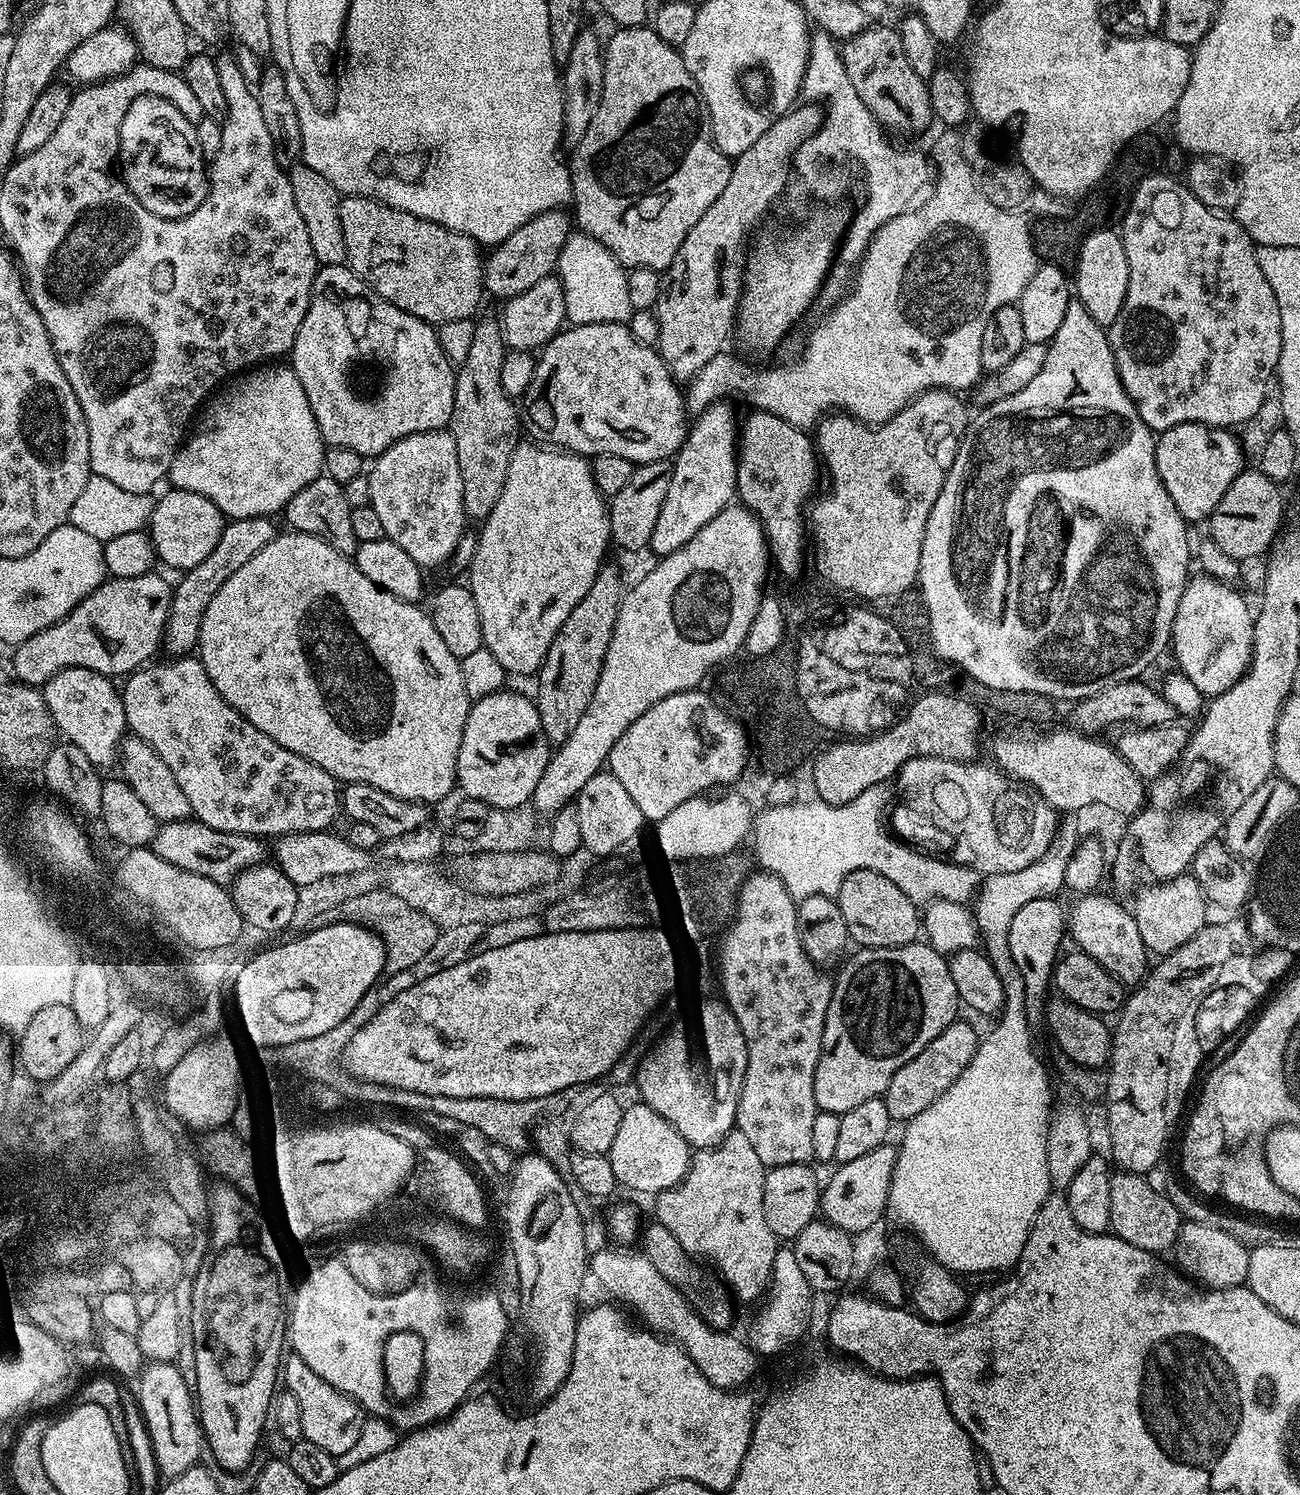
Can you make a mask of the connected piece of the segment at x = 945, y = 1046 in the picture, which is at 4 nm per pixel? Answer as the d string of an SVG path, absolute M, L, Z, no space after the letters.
M957 1018L952 1021L950 1026L946 1026L946 1030L942 1030L942 1034L938 1034L938 1038L934 1038L934 1042L930 1042L930 1046L926 1046L926 1050L922 1050L922 1054L914 1054L914 1058L910 1058L910 1062L906 1062L906 1066L902 1066L902 1070L898 1070L898 1074L894 1074L894 1078L890 1078L890 1086L886 1086L882 1097L886 1102L886 1110L890 1110L892 1121L913 1120L918 1118L918 1114L922 1114L922 1110L926 1110L926 1106L934 1106L934 1102L938 1102L938 1098L942 1098L942 1094L946 1094L946 1090L950 1090L950 1086L954 1086L954 1082L958 1082L958 1078L966 1070L966 1066L970 1066L980 1041L981 1037L976 1036L975 1026L967 1024L963 1018Z

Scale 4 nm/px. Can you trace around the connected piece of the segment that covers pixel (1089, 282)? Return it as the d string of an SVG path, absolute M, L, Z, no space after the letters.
M1098 228L1080 241L1080 253L1074 257L1074 296L1086 306L1094 322L1111 326L1122 310L1130 282L1130 266L1126 266L1126 250L1119 231Z

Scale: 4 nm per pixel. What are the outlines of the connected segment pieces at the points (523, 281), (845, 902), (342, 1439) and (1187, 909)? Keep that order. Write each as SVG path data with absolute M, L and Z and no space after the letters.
M551 208L548 212L530 218L530 222L522 222L522 226L518 226L510 238L495 245L489 251L492 252L489 256L487 253L484 260L485 293L489 297L497 296L500 302L507 302L530 290L534 282L542 282L542 278L553 275L556 263L560 261L562 246L566 246L573 231L574 224L569 213L559 208Z
M858 870L847 876L836 895L853 943L865 948L893 948L913 943L922 930L919 907L885 875Z
M288 1354L282 1360L282 1384L294 1398L298 1398L298 1406L302 1409L302 1437L314 1442L314 1446L322 1446L331 1456L338 1457L350 1450L354 1442L358 1441L358 1434L362 1434L365 1413L355 1400L351 1400L340 1392L330 1382L318 1378L306 1362L295 1354Z
M1191 874L1175 876L1172 880L1163 882L1152 882L1147 886L1149 888L1141 887L1135 893L1134 915L1138 922L1138 934L1142 934L1144 947L1153 957L1168 958L1205 928L1210 905L1202 886Z

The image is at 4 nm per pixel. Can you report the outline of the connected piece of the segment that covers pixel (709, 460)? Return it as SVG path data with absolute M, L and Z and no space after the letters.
M715 402L709 405L702 415L691 421L688 437L671 461L672 477L670 490L666 490L666 502L658 514L654 534L650 534L648 548L663 558L674 554L710 518L714 518L723 508L729 507L736 496L736 458L738 455L738 418L728 402Z

